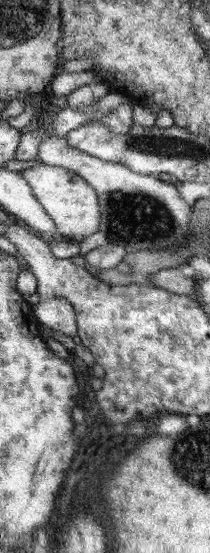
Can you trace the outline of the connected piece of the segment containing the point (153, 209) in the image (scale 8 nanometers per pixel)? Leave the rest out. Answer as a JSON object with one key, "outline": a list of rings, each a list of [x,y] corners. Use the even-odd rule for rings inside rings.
{"outline":[[[45,135],[39,143],[36,158],[49,166],[66,168],[80,176],[96,190],[100,206],[100,227],[79,244],[80,255],[112,244],[125,246],[127,250],[177,250],[186,243],[190,229],[190,206],[177,191],[175,181],[158,179],[154,175],[133,172],[122,164],[105,162],[86,152],[69,146],[65,137]]]}

